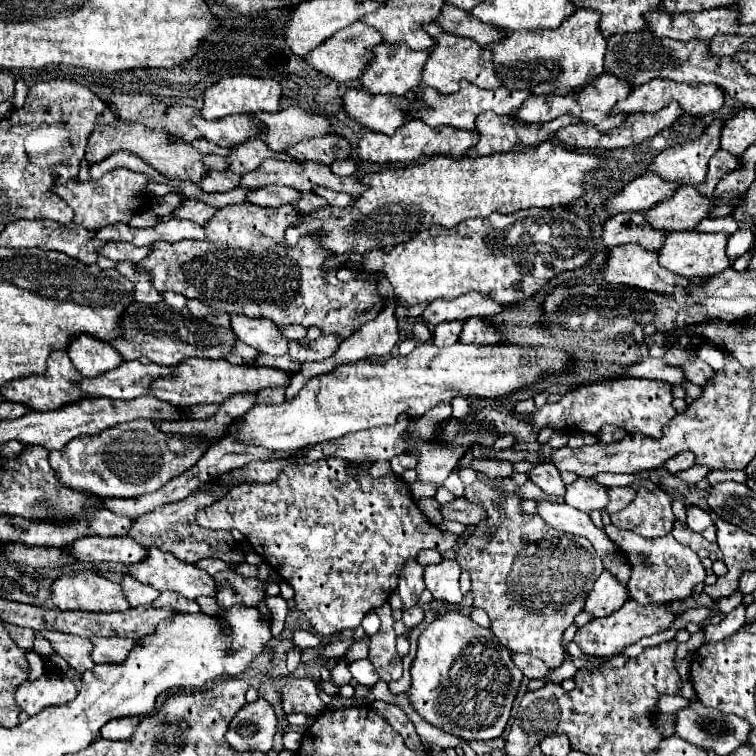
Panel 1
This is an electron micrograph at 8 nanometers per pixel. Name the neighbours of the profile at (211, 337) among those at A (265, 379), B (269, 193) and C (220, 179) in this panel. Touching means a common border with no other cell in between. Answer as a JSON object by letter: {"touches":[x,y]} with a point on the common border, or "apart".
{"A":{"touches":[198,358]},"B":"apart","C":"apart"}

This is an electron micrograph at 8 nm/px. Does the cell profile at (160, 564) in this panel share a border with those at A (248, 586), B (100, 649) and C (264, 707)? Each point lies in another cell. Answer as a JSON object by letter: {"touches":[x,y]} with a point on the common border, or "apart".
{"A":{"touches":[217,585]},"B":"apart","C":"apart"}

